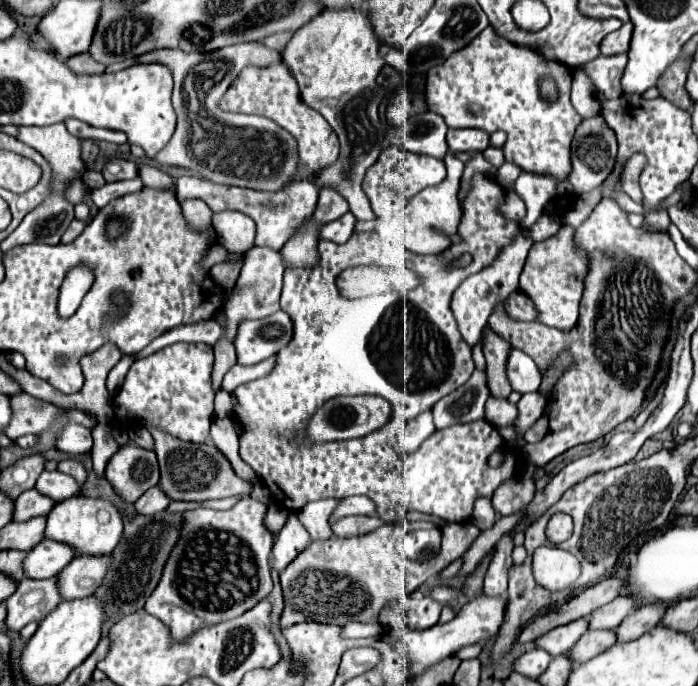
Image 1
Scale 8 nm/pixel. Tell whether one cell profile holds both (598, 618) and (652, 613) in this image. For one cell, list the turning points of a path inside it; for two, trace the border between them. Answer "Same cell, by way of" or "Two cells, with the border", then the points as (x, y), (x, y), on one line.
Two cells, with the border (615, 630), (619, 627), (619, 624), (623, 623), (623, 620), (625, 620), (627, 616), (631, 615), (631, 612), (635, 611), (635, 608), (637, 607)

